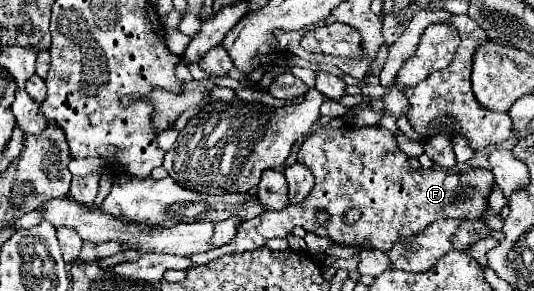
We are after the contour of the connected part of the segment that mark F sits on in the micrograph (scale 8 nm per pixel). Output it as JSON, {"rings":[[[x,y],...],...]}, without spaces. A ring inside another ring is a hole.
{"rings":[[[319,127],[301,145],[297,161],[305,163],[315,175],[315,187],[303,199],[303,203],[285,207],[281,211],[265,209],[265,215],[245,221],[231,243],[201,255],[189,255],[187,259],[193,259],[193,265],[205,265],[229,253],[251,251],[263,247],[263,243],[271,237],[289,237],[295,225],[301,225],[305,231],[313,231],[321,237],[329,237],[337,245],[357,245],[365,249],[387,251],[401,237],[415,235],[441,217],[481,217],[495,183],[489,169],[469,167],[463,173],[437,167],[413,169],[409,165],[409,157],[399,149],[395,135],[385,127]],[[317,209],[331,213],[331,221],[325,227],[315,225]],[[349,209],[361,211],[361,219],[353,225],[345,223],[345,213]]]}

